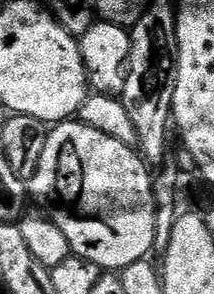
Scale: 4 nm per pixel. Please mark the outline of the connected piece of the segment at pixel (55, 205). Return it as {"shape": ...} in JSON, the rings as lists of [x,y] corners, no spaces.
{"shape":[[[71,119],[55,124],[48,132],[48,143],[44,143],[44,155],[40,158],[40,167],[36,171],[36,175],[28,182],[29,192],[43,205],[45,212],[50,220],[56,223],[56,227],[60,227],[60,231],[64,231],[64,239],[68,239],[70,244],[70,252],[80,259],[88,259],[88,263],[96,263],[103,271],[121,271],[127,269],[132,263],[137,261],[145,261],[151,256],[154,248],[154,236],[156,235],[156,211],[154,210],[154,182],[152,180],[151,170],[145,161],[131,146],[114,139],[111,135],[97,130],[96,127],[86,125],[79,119]]]}

